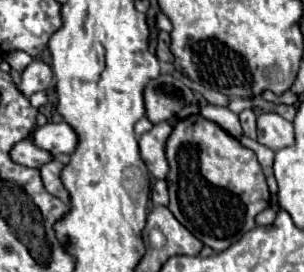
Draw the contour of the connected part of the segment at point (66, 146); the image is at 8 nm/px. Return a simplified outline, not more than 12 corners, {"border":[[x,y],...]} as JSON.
{"border":[[65,122],[33,130],[33,142],[51,156],[71,154],[77,134]]}

